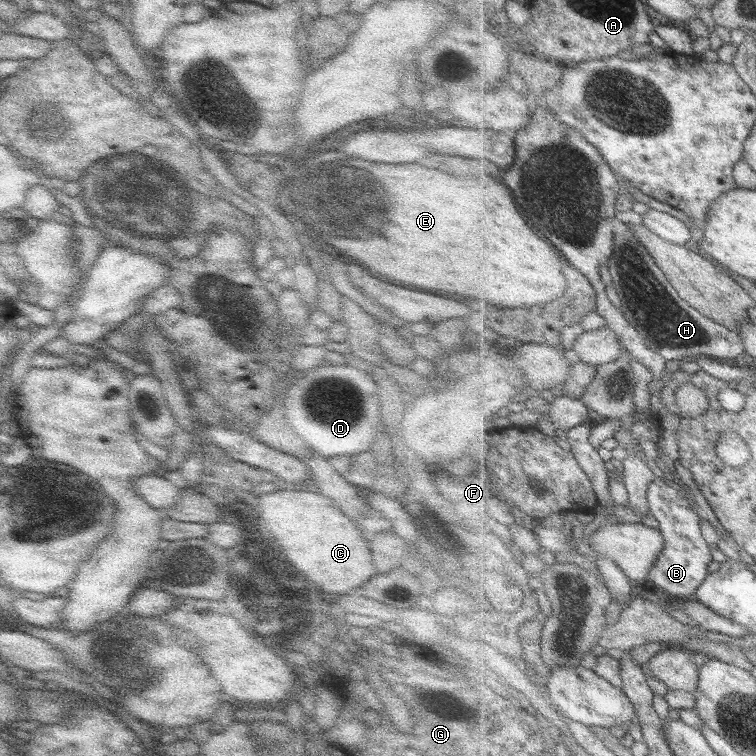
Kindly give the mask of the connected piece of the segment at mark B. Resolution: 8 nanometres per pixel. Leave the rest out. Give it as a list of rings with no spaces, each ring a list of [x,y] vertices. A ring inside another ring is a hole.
[[[657,478],[649,488],[650,512],[660,523],[659,530],[667,541],[667,548],[663,556],[657,560],[655,567],[651,570],[648,580],[652,581],[658,589],[662,589],[669,598],[676,600],[695,599],[698,588],[706,582],[710,574],[712,548],[708,540],[702,534],[702,518],[696,510],[692,510],[692,504],[688,498],[670,486],[665,478]]]

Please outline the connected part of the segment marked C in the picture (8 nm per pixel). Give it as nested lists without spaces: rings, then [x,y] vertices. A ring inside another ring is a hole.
[[[276,490],[259,496],[260,518],[266,520],[286,558],[312,582],[334,594],[334,598],[355,592],[376,574],[372,552],[360,528],[344,516],[336,502],[306,490]]]

